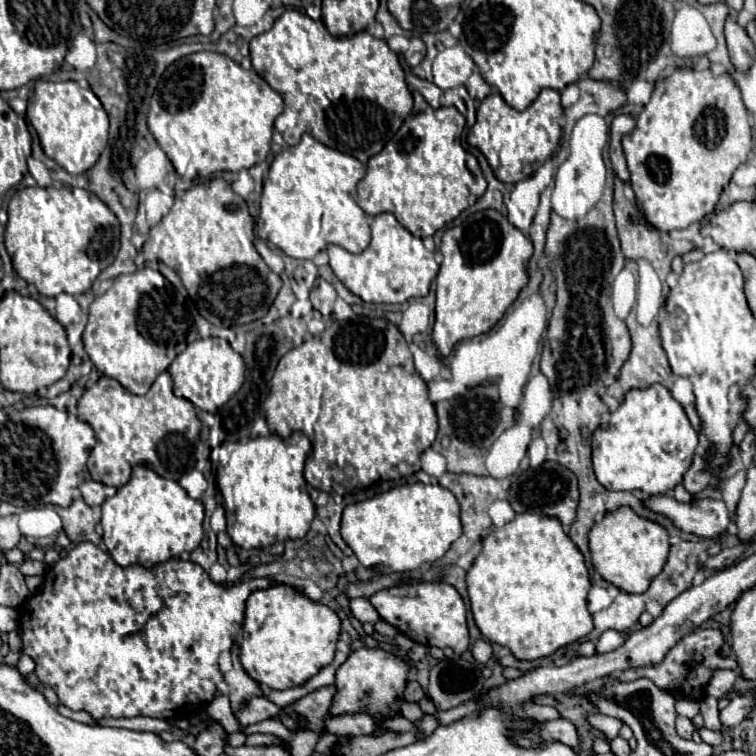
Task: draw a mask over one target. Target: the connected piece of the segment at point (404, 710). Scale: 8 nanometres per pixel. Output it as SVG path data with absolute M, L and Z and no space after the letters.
M407 701L402 702L400 712L406 719L411 721L412 723L421 720L424 716L424 713L417 703L409 703Z

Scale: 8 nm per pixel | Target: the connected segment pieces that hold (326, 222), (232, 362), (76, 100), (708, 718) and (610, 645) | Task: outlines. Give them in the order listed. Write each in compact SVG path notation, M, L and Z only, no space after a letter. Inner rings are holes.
M304 133L298 145L280 151L270 165L270 173L264 181L260 197L260 217L256 219L258 237L272 241L294 259L314 259L314 255L326 249L330 243L350 253L362 253L370 243L370 225L368 215L358 207L355 199L358 181L364 177L364 173L366 165L362 165L356 157L330 149L316 141L312 135Z
M218 337L192 341L186 347L186 351L180 353L178 359L168 367L174 381L174 393L192 401L196 407L204 411L212 411L212 413L242 387L245 381L245 369L244 359L230 347L228 341ZM184 375L188 375L188 379L184 379Z
M36 81L32 99L28 99L28 121L40 137L44 153L64 167L70 175L86 173L100 157L108 141L109 118L90 89L82 89L76 81Z
M704 697L700 701L700 713L704 717L704 723L706 727L712 727L712 729L718 729L720 727L720 719L718 719L718 707L716 707L716 699L714 697Z
M604 631L604 635L600 635L598 643L596 643L596 653L598 655L604 655L604 653L610 653L610 651L616 651L618 647L622 647L624 643L624 637L622 633L618 631Z

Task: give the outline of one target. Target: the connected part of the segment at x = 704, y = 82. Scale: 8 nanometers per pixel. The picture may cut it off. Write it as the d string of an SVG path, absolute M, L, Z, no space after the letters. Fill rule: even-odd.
M676 69L670 77L656 83L650 103L636 117L634 131L624 135L622 147L644 221L650 221L660 231L686 229L688 225L702 221L714 211L734 169L742 165L752 151L752 127L736 81L730 75L714 77L710 69Z

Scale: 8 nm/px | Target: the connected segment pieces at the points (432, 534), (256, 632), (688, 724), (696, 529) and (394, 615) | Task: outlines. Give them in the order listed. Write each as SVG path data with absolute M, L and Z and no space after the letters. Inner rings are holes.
M406 483L392 487L386 493L380 493L372 499L352 503L342 513L342 539L354 551L358 561L378 573L406 573L418 569L422 563L434 563L450 549L450 545L462 535L460 527L460 505L452 491L442 485L424 485L424 483Z
M290 585L256 589L246 599L240 661L248 675L270 689L302 685L322 667L332 663L340 635L338 615Z
M678 717L678 719L676 719L676 731L678 731L680 737L684 737L684 739L692 739L694 725L692 725L692 721L690 721L688 717Z
M648 497L646 505L674 521L684 533L694 533L698 537L716 537L726 533L734 515L728 511L724 501L702 499L692 503L678 503L672 497Z
M412 583L382 589L370 597L370 603L378 609L380 617L408 635L414 643L426 647L450 647L454 653L464 653L470 647L466 627L466 605L460 593L448 583Z

